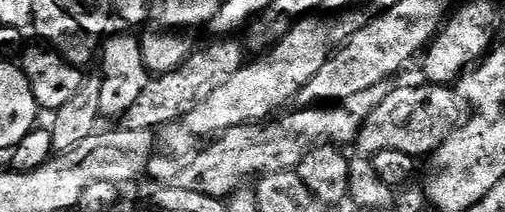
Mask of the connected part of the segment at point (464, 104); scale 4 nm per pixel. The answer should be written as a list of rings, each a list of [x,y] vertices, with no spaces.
[[[419,82],[409,88],[395,87],[386,102],[370,114],[370,118],[360,129],[359,139],[364,140],[364,148],[369,154],[398,150],[417,158],[431,157],[454,134],[468,123],[470,105],[455,87],[446,84]]]

